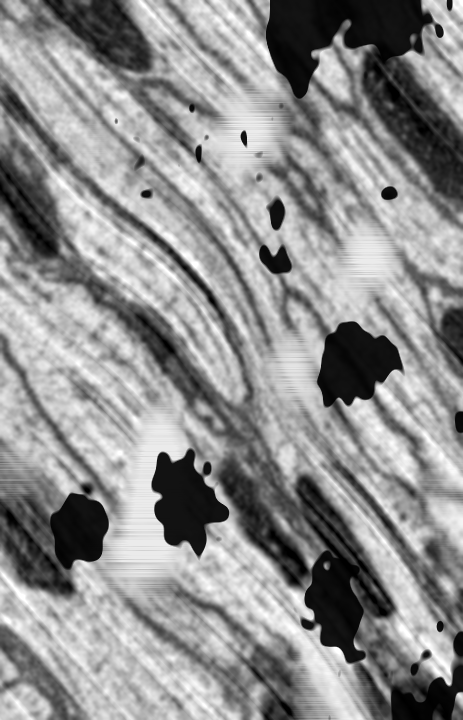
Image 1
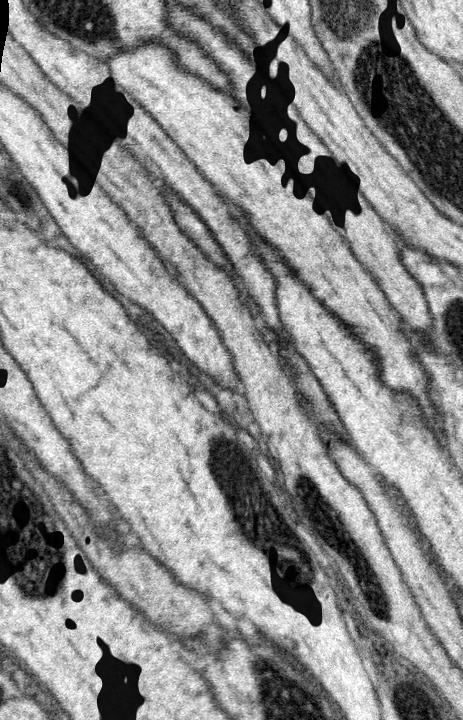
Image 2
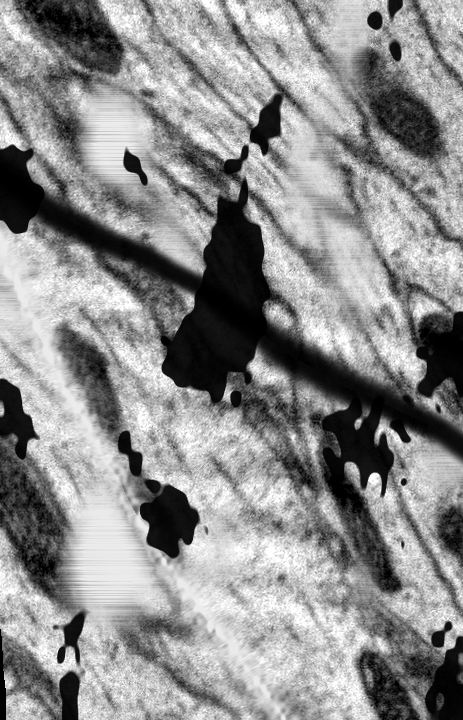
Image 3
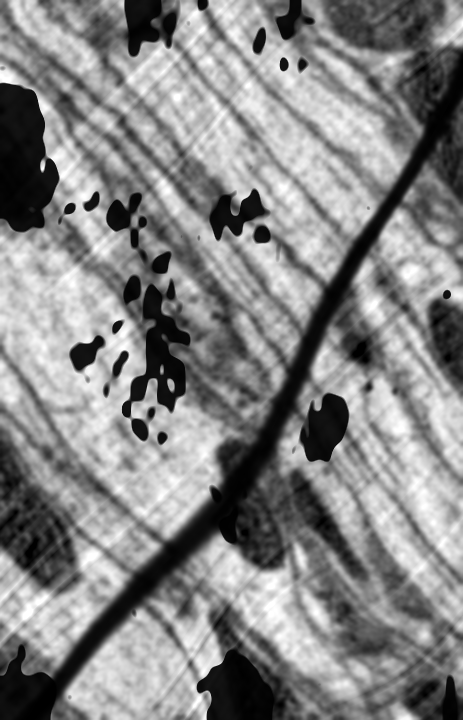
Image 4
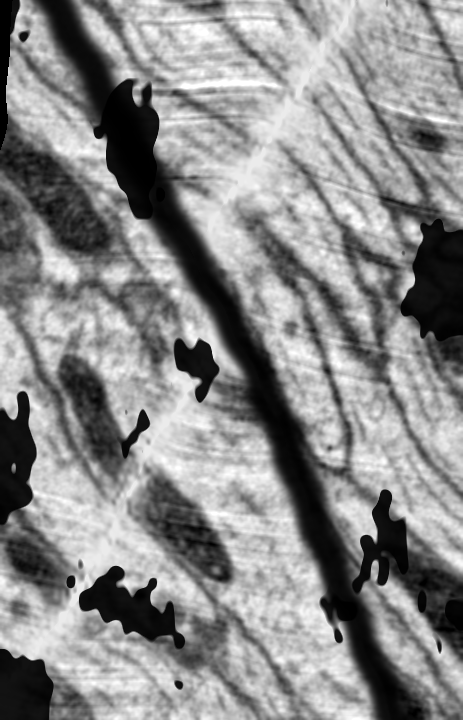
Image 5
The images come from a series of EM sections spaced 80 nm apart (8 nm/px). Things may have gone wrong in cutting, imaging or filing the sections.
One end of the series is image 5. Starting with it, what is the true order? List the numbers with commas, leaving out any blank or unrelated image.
5, 3, 1, 2, 4

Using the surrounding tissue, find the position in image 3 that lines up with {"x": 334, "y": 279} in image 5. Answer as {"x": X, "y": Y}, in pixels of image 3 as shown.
{"x": 327, "y": 285}

